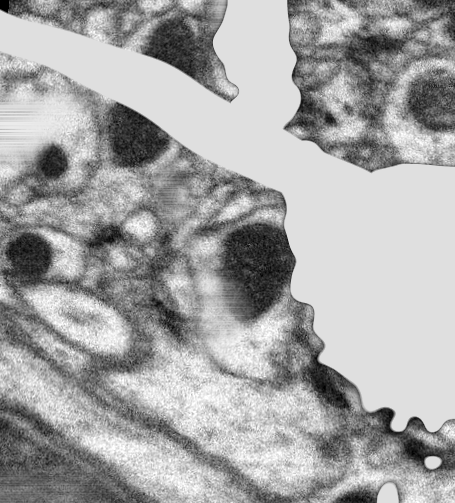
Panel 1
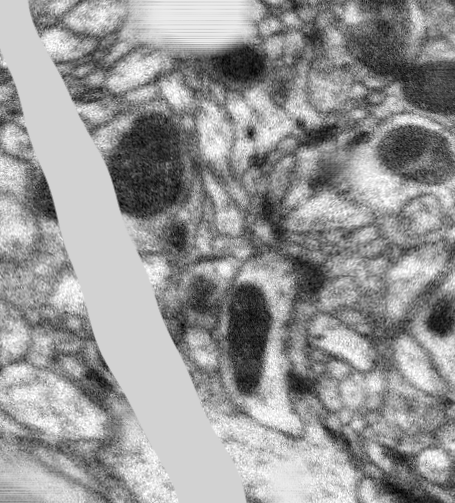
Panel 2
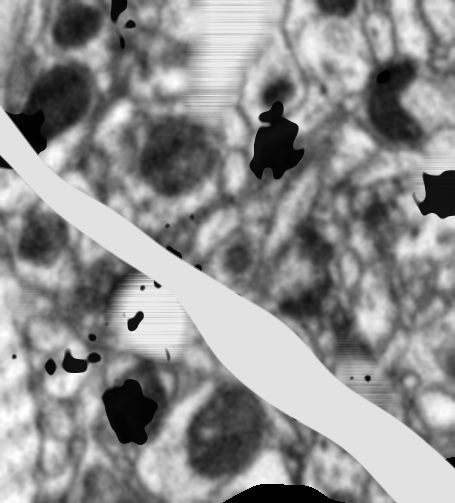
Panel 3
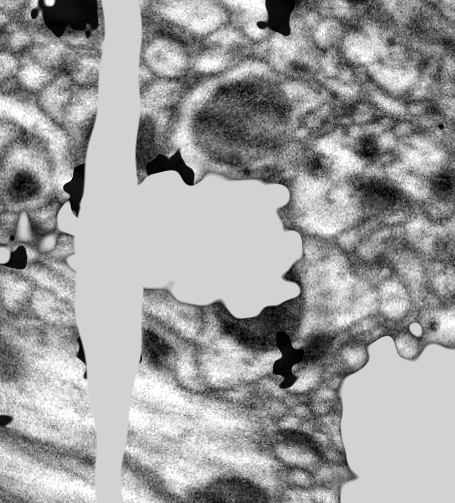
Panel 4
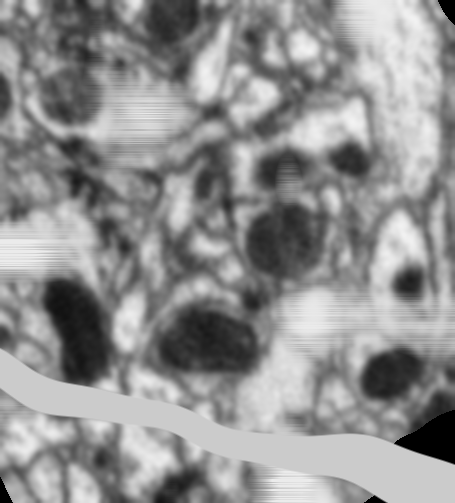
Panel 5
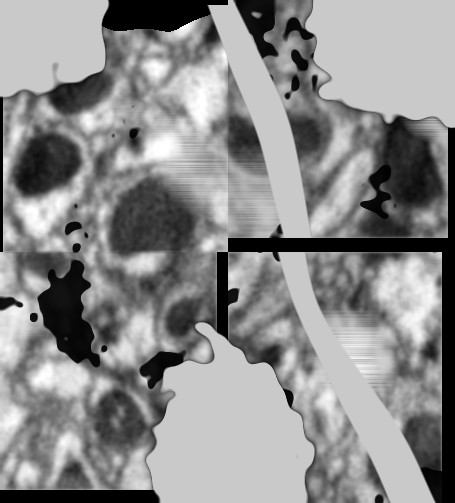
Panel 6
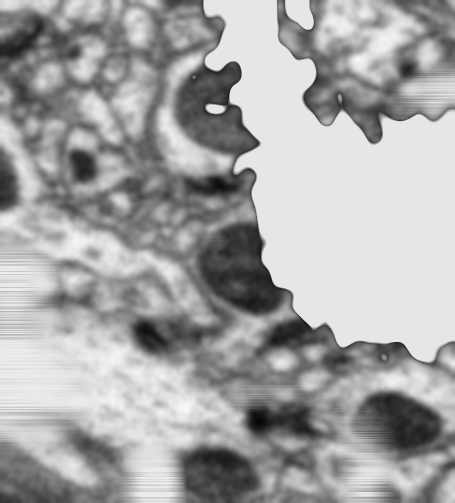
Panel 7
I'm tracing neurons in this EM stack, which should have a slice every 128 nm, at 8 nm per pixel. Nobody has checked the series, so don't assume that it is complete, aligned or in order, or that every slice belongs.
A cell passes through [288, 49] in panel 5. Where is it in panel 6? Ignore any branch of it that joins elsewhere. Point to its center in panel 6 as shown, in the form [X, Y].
[69, 381]

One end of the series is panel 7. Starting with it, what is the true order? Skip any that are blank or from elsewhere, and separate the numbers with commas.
7, 4, 1, 2, 5, 6, 3

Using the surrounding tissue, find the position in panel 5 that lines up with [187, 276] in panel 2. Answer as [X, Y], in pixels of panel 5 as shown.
[273, 266]

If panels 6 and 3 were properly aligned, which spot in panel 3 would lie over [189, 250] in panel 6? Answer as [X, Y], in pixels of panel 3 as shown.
[225, 169]

